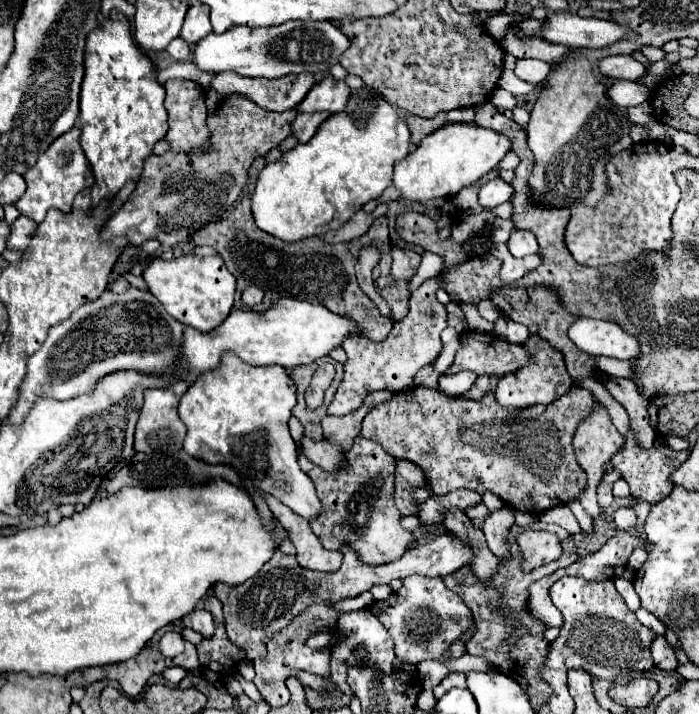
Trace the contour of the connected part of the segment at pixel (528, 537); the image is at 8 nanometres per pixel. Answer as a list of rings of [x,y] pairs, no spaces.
[[[526,530],[518,536],[520,550],[524,554],[524,568],[536,568],[548,564],[560,556],[560,540],[556,534],[550,532],[534,532]]]

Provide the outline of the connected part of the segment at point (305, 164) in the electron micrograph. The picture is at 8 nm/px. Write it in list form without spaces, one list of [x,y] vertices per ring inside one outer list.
[[[368,86],[356,90],[348,100],[346,110],[322,122],[310,142],[298,144],[296,148],[284,152],[280,160],[266,164],[258,174],[256,190],[252,194],[252,214],[256,224],[264,232],[286,242],[322,236],[328,230],[340,228],[366,202],[376,200],[390,186],[394,162],[410,154],[410,136],[410,128],[404,118],[398,116],[398,108],[386,102],[382,94]]]

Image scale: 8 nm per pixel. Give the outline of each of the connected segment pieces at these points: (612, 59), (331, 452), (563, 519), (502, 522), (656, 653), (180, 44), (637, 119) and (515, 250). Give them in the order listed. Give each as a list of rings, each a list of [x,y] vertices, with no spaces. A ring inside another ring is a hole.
[[[608,56],[598,62],[598,68],[604,76],[614,80],[636,80],[646,72],[646,66],[634,60],[632,56]]]
[[[302,438],[302,450],[300,452],[304,456],[308,456],[316,466],[322,466],[328,472],[334,472],[340,468],[342,450],[334,442],[328,442],[328,440],[316,442],[316,440]]]
[[[556,506],[556,508],[552,508],[552,510],[546,510],[544,514],[540,514],[540,520],[542,520],[542,522],[558,524],[558,526],[562,526],[564,530],[568,530],[572,536],[582,532],[580,524],[576,522],[576,518],[570,514],[570,510],[568,510],[566,506]]]
[[[504,506],[500,512],[488,514],[484,524],[482,524],[482,532],[486,536],[488,548],[500,558],[500,560],[508,560],[512,556],[510,548],[508,548],[508,534],[512,528],[514,520],[512,520],[512,508]]]
[[[656,636],[652,646],[650,646],[650,652],[652,652],[652,660],[654,660],[654,666],[660,668],[660,670],[676,670],[678,666],[678,660],[676,660],[676,654],[674,650],[670,648],[666,636]]]
[[[176,38],[176,40],[172,40],[170,44],[168,44],[168,50],[166,50],[174,60],[178,60],[178,62],[186,62],[188,58],[190,58],[190,52],[192,52],[192,48],[190,48],[190,44],[188,42],[184,42],[182,38]]]
[[[644,102],[636,108],[628,108],[628,118],[632,124],[648,124],[654,120],[654,110],[650,102]]]
[[[518,230],[510,236],[508,250],[510,250],[512,256],[522,258],[522,256],[528,256],[528,254],[536,254],[538,252],[538,242],[532,234],[528,234],[528,230]]]

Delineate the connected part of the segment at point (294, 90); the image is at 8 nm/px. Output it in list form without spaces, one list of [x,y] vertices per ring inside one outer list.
[[[216,74],[214,80],[210,82],[208,90],[216,90],[218,100],[224,100],[230,94],[242,94],[248,100],[256,102],[260,108],[266,108],[266,110],[272,110],[272,112],[286,112],[286,110],[296,108],[314,84],[316,84],[316,78],[312,74],[288,74],[288,76],[276,78],[276,80],[244,78],[244,76],[238,76],[238,74]]]

